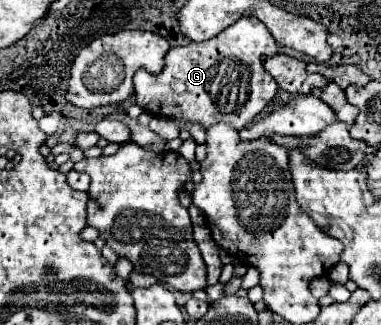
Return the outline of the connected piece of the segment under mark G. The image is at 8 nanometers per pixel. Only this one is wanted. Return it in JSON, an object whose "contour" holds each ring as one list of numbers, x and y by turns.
{"contour":[[242,17,238,19,238,23,226,27,214,39,172,47,166,53,166,65,158,75,152,75,140,69,134,75,136,103,156,117,182,117,188,121,196,121,206,129,212,127,214,123,228,123,230,127,240,131,254,121,254,117,266,107,266,103,278,91,276,81,272,79,270,73,264,71,264,65,262,65,262,57,274,55,274,51,278,51,278,45,274,43,274,37,270,35,270,31,266,31,266,27,258,19]]}

